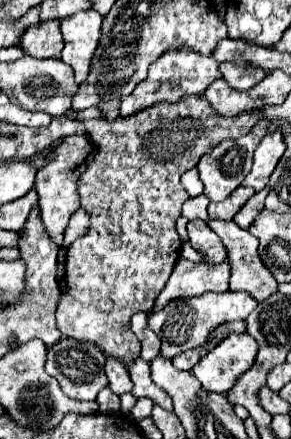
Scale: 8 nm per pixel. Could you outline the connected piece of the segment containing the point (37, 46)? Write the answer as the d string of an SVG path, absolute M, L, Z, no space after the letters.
M50 19L28 27L20 41L20 47L32 57L60 57L60 51L64 49L60 19Z

